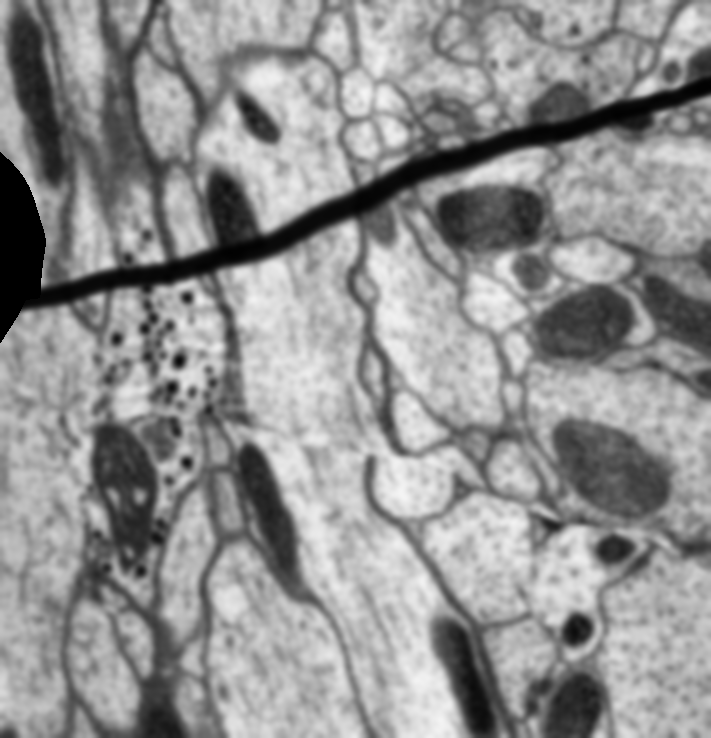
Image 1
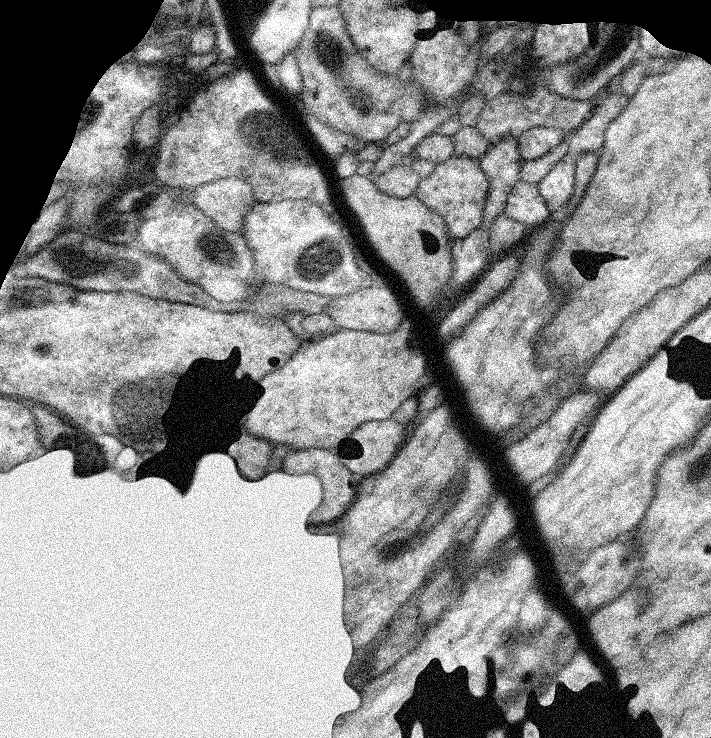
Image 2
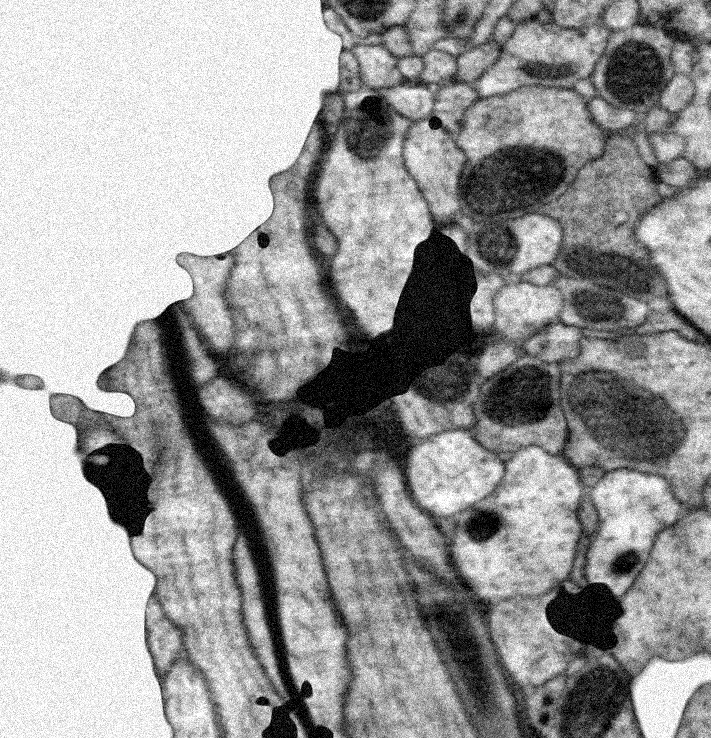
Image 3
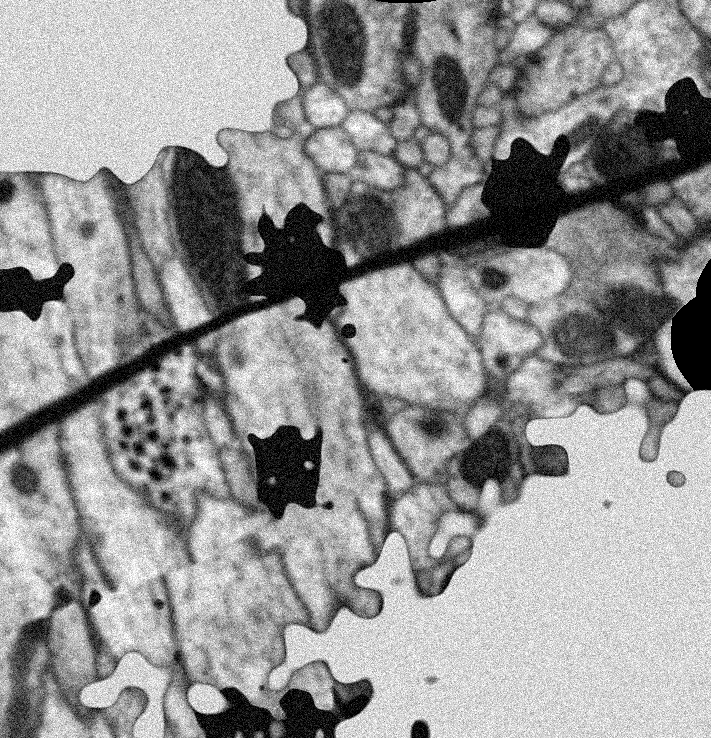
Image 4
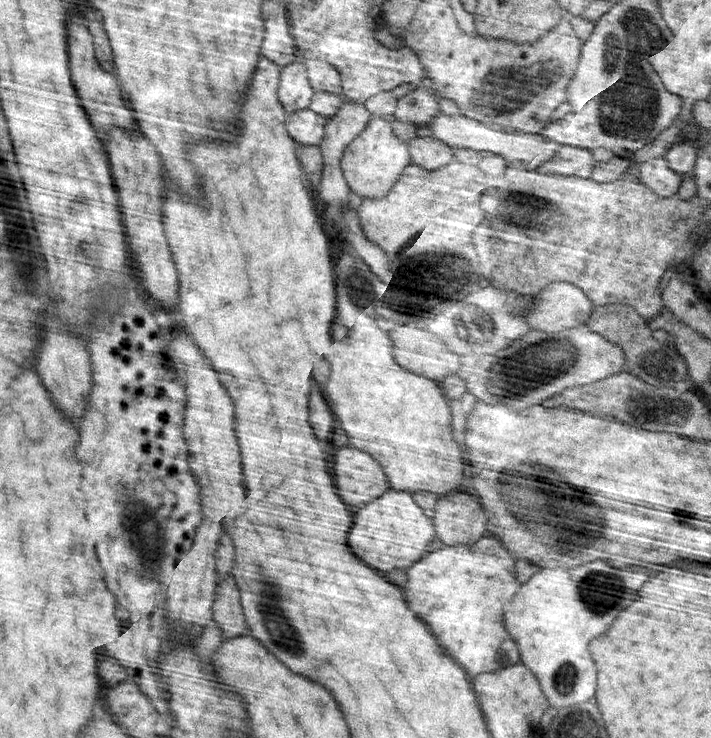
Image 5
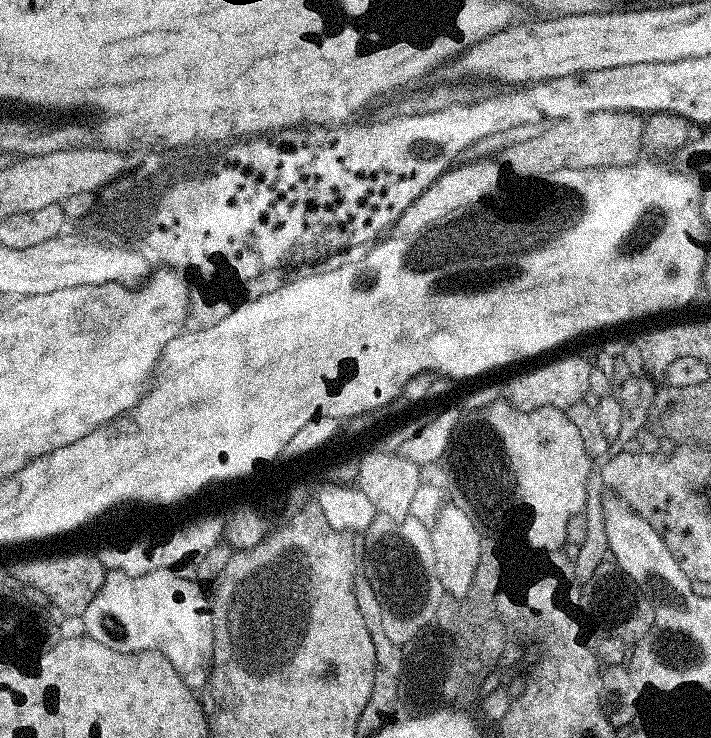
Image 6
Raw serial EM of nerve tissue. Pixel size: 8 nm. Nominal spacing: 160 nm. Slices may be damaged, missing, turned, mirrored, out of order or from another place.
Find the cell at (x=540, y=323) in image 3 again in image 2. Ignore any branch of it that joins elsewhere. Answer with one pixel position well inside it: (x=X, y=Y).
(x=379, y=310)

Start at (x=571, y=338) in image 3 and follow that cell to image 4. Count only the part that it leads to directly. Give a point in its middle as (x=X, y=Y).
(x=532, y=384)

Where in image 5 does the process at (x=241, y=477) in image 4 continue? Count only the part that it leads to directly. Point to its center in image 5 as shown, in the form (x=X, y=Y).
(x=227, y=613)

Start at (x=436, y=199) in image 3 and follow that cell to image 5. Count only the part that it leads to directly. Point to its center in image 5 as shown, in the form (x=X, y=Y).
(x=372, y=161)

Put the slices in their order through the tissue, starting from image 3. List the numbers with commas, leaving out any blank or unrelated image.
3, 4, 6, 1, 5, 2

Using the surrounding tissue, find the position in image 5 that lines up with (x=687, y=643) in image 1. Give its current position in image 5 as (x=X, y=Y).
(x=681, y=673)

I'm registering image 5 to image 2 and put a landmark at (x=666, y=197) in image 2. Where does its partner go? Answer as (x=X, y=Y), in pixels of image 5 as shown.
(x=192, y=62)

